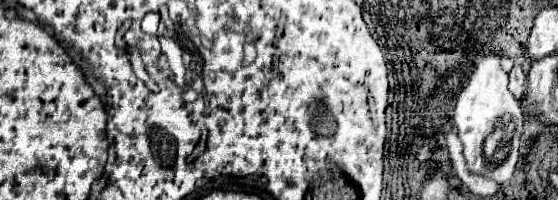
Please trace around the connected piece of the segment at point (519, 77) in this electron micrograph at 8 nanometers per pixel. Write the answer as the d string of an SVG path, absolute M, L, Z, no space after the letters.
M514 66L510 70L510 92L520 100L524 94L524 84L526 84L526 74L522 66Z

